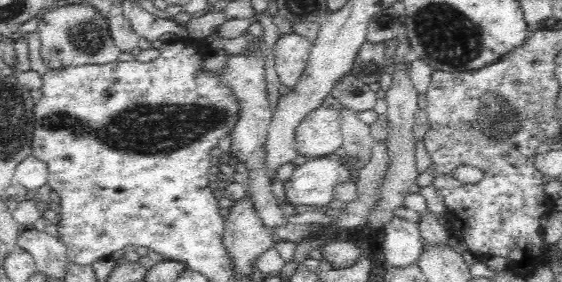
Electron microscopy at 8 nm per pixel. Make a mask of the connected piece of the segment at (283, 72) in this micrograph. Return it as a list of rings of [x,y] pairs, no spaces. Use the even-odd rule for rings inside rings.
[[[291,34],[280,35],[270,51],[274,69],[281,84],[290,90],[297,83],[309,61],[309,53],[314,42],[306,37]]]

